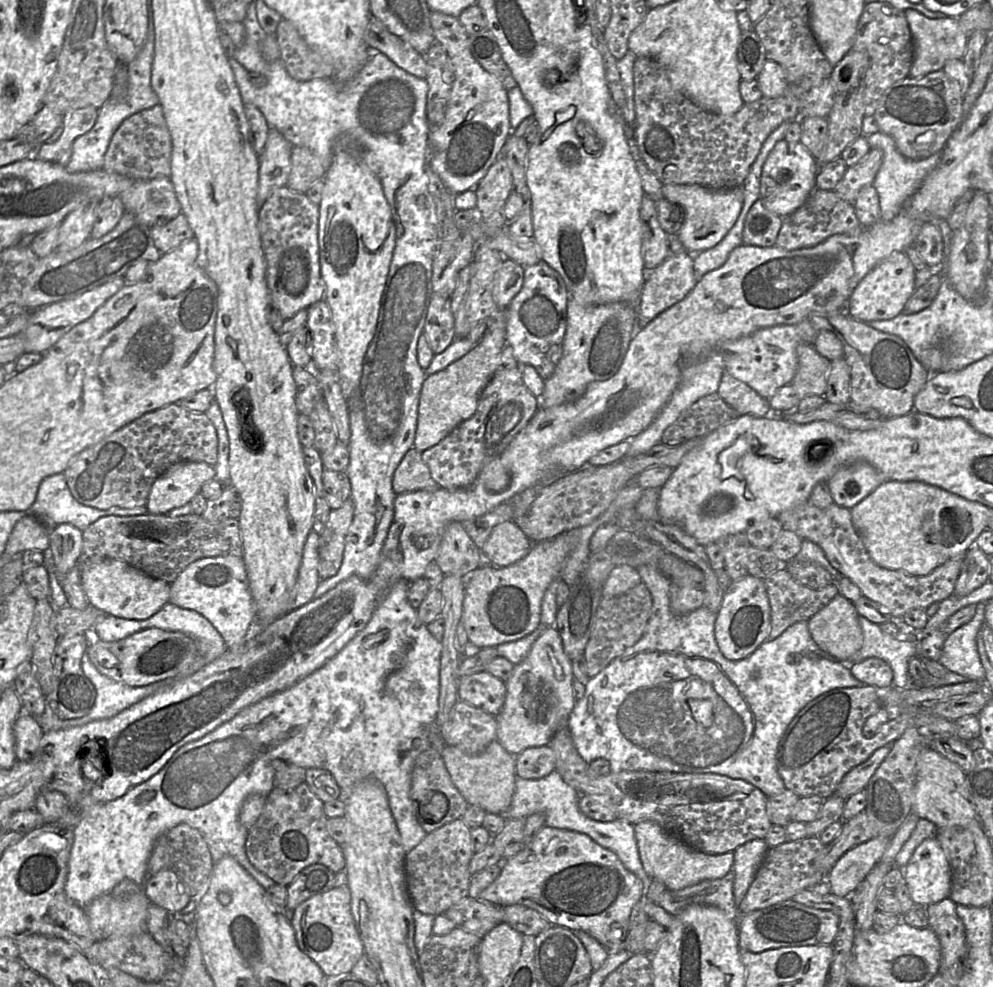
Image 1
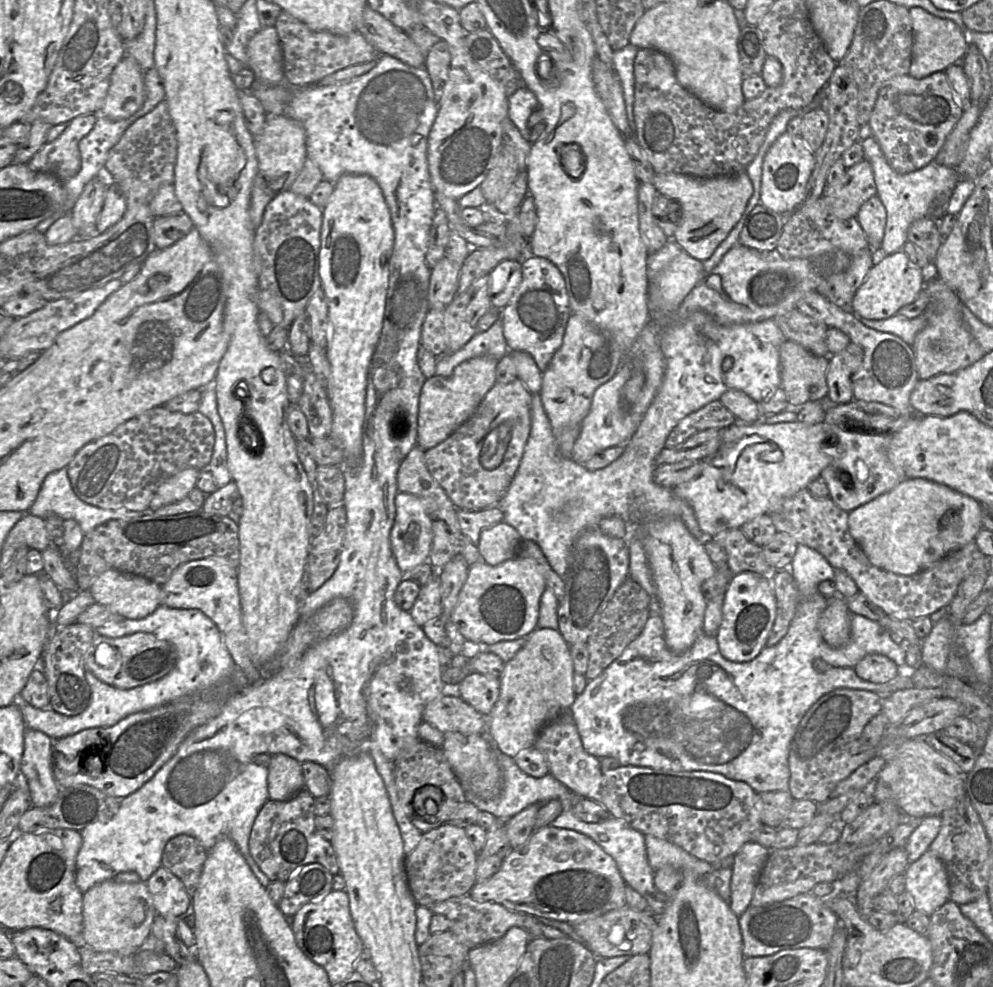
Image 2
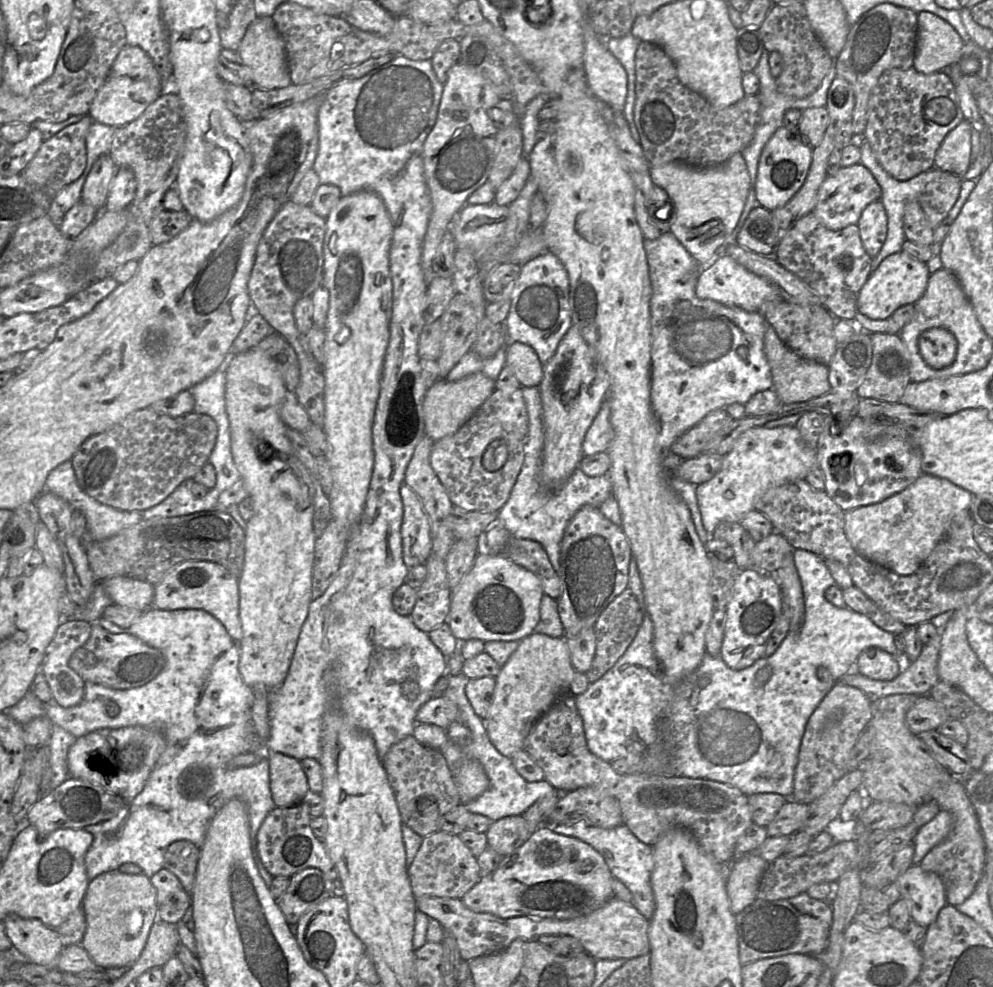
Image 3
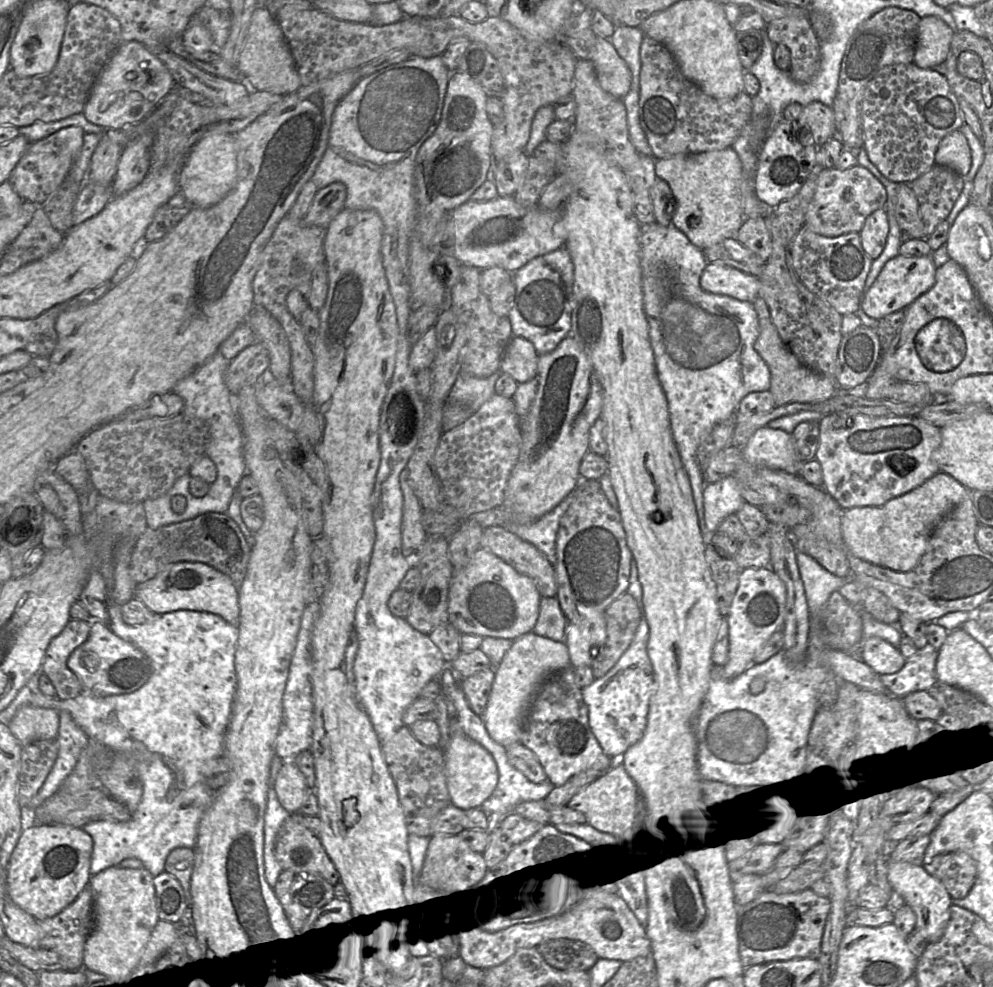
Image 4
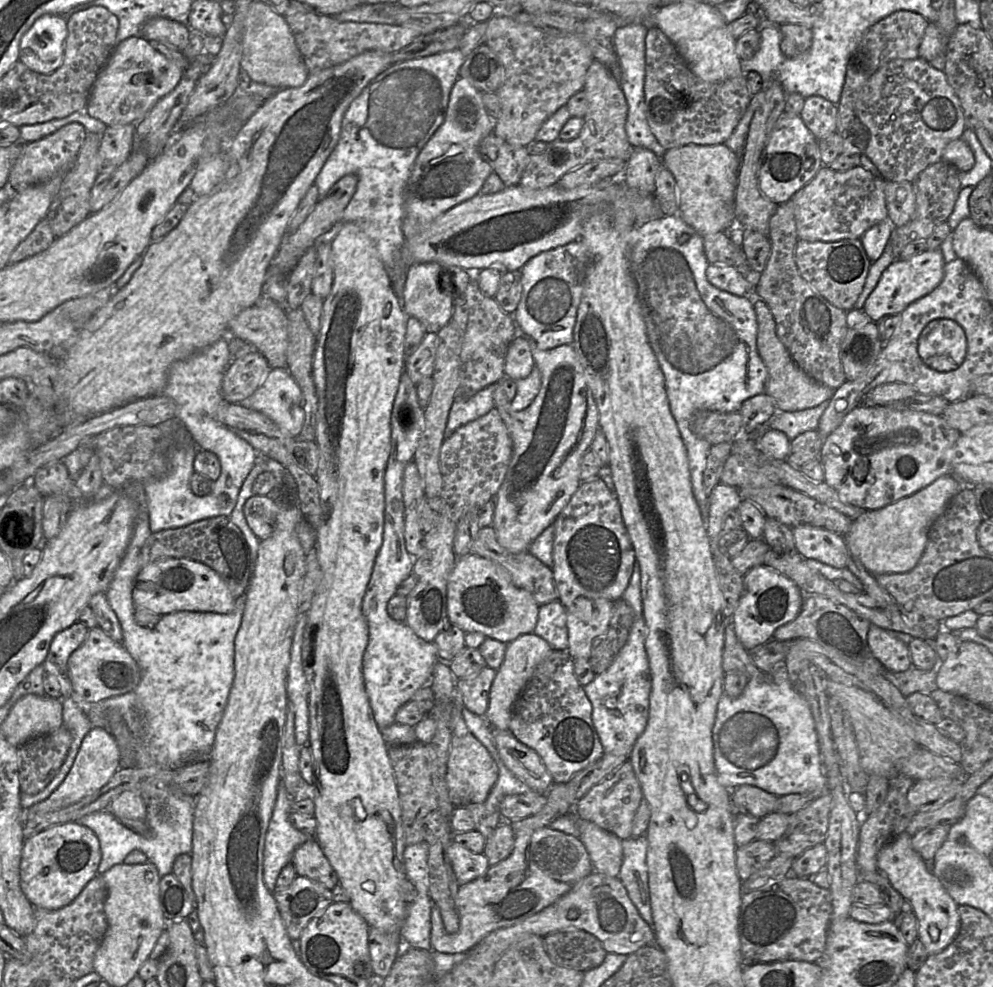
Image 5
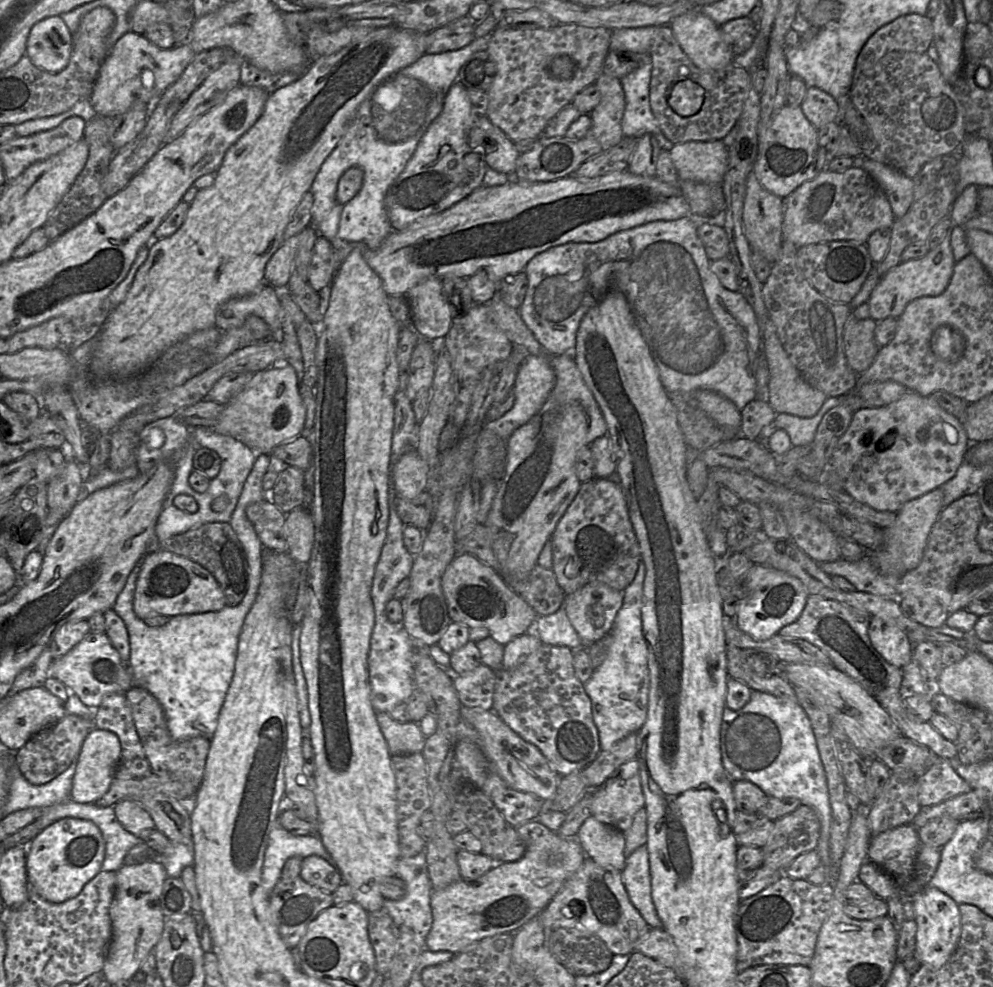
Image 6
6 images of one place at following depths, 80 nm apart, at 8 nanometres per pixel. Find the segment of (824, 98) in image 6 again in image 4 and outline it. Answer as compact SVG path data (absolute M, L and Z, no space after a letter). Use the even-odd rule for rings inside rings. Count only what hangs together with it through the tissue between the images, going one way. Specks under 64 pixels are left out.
M814 101L803 107L798 124L808 131L816 146L824 144L836 135L836 123L832 107Z

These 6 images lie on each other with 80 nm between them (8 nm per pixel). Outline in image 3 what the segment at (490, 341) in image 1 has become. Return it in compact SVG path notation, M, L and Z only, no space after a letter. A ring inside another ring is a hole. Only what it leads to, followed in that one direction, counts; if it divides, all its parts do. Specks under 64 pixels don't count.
M480 372L470 374L458 381L437 379L427 388L423 401L425 435L436 442L458 431L495 388L495 381Z

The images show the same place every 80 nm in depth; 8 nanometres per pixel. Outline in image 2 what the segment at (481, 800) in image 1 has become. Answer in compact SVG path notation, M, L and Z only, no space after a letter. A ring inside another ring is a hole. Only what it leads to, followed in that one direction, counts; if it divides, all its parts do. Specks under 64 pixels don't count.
M446 732L441 750L461 784L466 800L467 795L490 800L500 794L502 773L485 733L463 735L459 732Z

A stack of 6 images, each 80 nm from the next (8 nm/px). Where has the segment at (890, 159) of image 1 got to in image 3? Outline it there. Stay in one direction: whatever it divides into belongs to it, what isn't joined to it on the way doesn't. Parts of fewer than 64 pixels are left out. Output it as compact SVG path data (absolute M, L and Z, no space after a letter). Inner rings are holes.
M864 133L859 135L854 135L850 143L856 144L861 149L861 159L860 163L863 164L874 176L875 180L881 187L881 199L886 214L887 214L887 236L885 242L879 251L879 253L872 258L871 272L875 271L880 263L889 255L894 254L902 250L903 242L905 241L905 235L903 231L903 216L905 204L909 200L918 200L919 195L924 190L927 183L935 178L935 173L933 172L933 167L918 175L908 179L908 180L897 180L889 175L877 162L872 149L868 142L865 141Z

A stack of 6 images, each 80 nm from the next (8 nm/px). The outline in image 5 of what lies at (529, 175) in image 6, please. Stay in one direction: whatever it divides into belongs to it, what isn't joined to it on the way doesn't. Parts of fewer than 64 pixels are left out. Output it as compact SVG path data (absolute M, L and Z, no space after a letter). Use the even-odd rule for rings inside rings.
M594 60L589 66L583 89L588 101L588 110L583 117L584 124L579 135L570 140L555 140L547 143L546 149L538 155L529 155L529 162L521 176L520 185L527 189L543 189L558 183L560 178L567 172L584 165L586 163L605 160L622 159L628 161L634 148L629 143L625 131L625 125L628 115L628 105L619 81L613 76L601 62Z

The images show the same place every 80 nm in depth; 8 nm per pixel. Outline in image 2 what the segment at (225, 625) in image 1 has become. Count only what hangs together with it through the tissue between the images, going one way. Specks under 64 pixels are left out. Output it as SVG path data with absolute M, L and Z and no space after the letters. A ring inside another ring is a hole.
M217 558L188 561L178 566L166 583L161 585L161 605L179 609L199 609L221 632L237 670L249 681L264 679L254 666L248 650L248 636L242 623L237 568Z

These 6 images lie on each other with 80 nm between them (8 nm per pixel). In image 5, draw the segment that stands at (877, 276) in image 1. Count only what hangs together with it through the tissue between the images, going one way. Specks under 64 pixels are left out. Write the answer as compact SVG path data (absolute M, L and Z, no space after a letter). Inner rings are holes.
M940 248L927 249L908 259L895 259L882 273L863 311L873 322L879 322L888 315L901 314L908 305L931 293L941 283L945 264Z

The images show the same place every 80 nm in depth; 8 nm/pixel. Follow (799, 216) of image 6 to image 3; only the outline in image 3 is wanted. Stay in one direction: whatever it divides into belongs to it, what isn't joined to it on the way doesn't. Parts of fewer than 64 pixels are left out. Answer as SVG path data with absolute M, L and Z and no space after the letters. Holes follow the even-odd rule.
M860 162L841 167L835 175L827 176L821 184L813 209L817 219L828 229L836 231L857 224L864 208L881 199L881 187L871 172Z

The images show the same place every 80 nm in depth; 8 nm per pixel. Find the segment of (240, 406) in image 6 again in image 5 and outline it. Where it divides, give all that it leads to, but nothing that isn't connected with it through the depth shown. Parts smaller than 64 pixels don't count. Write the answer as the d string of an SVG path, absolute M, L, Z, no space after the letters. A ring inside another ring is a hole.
M287 368L270 369L258 389L244 403L297 437L304 422L302 391Z

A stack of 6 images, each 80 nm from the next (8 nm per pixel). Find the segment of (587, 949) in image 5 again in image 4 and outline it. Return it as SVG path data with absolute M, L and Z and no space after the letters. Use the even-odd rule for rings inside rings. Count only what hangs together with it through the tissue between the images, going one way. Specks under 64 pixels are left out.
M546 937L537 949L549 965L561 970L590 970L599 959L588 944L570 937Z

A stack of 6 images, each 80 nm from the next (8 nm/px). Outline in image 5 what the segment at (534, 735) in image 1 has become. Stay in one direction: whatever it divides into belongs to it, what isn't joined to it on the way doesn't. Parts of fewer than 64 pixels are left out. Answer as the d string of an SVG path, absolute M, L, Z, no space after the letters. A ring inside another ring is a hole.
M534 632L523 634L507 644L503 663L496 670L496 676L489 694L489 705L484 716L493 729L508 730L514 706L531 679L536 667L552 651L549 643Z

